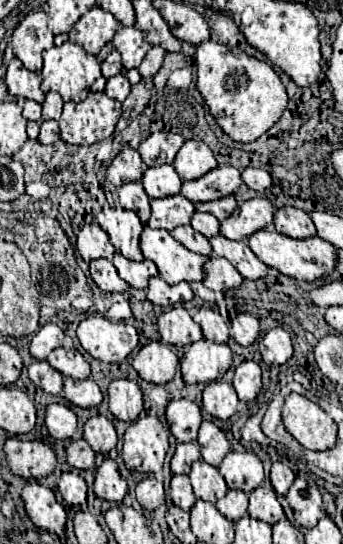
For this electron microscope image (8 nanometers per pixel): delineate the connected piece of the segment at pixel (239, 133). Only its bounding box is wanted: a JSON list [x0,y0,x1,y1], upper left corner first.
[196,40,288,142]

